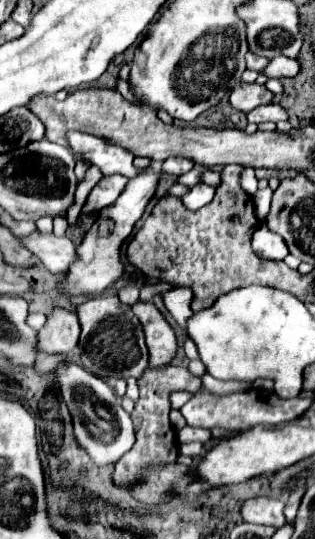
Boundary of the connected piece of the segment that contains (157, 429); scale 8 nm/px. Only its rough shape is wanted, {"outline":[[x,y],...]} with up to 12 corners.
{"outline":[[186,368],[146,370],[132,410],[136,444],[114,466],[126,486],[150,464],[176,462],[174,390],[196,392]]}

